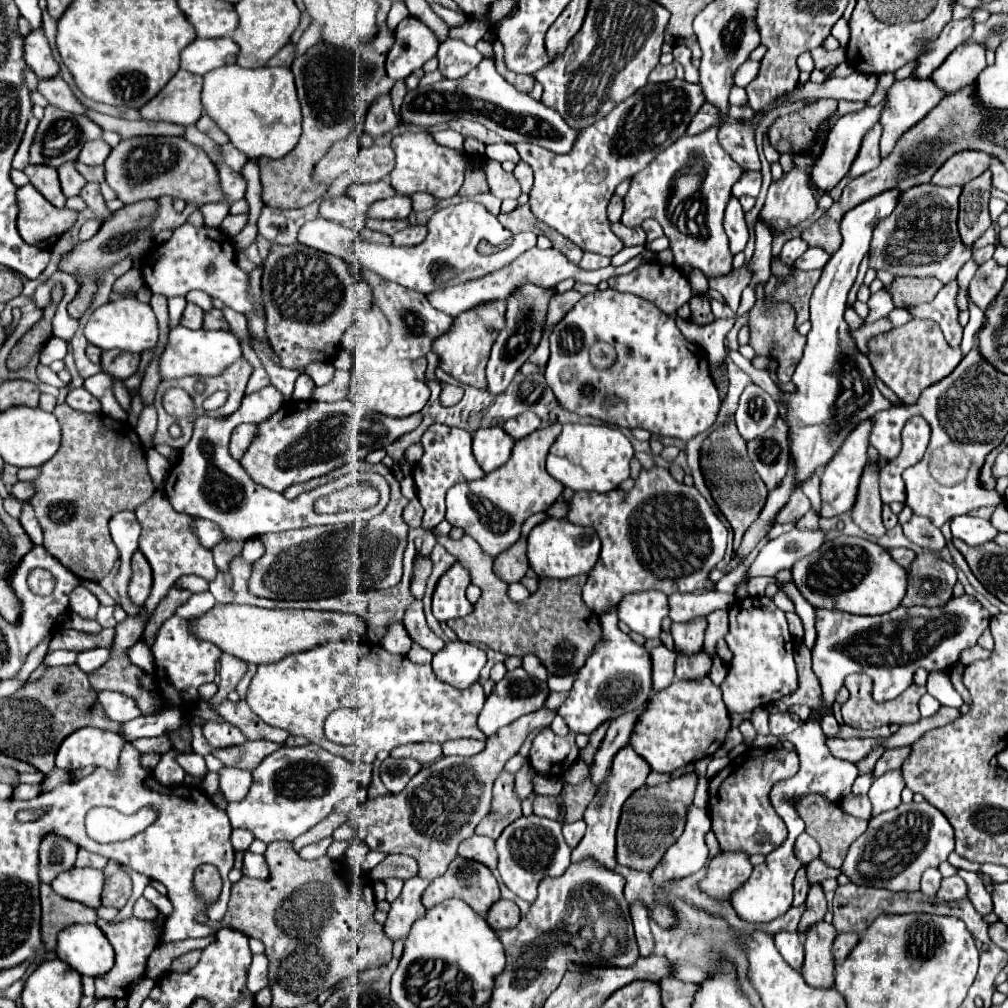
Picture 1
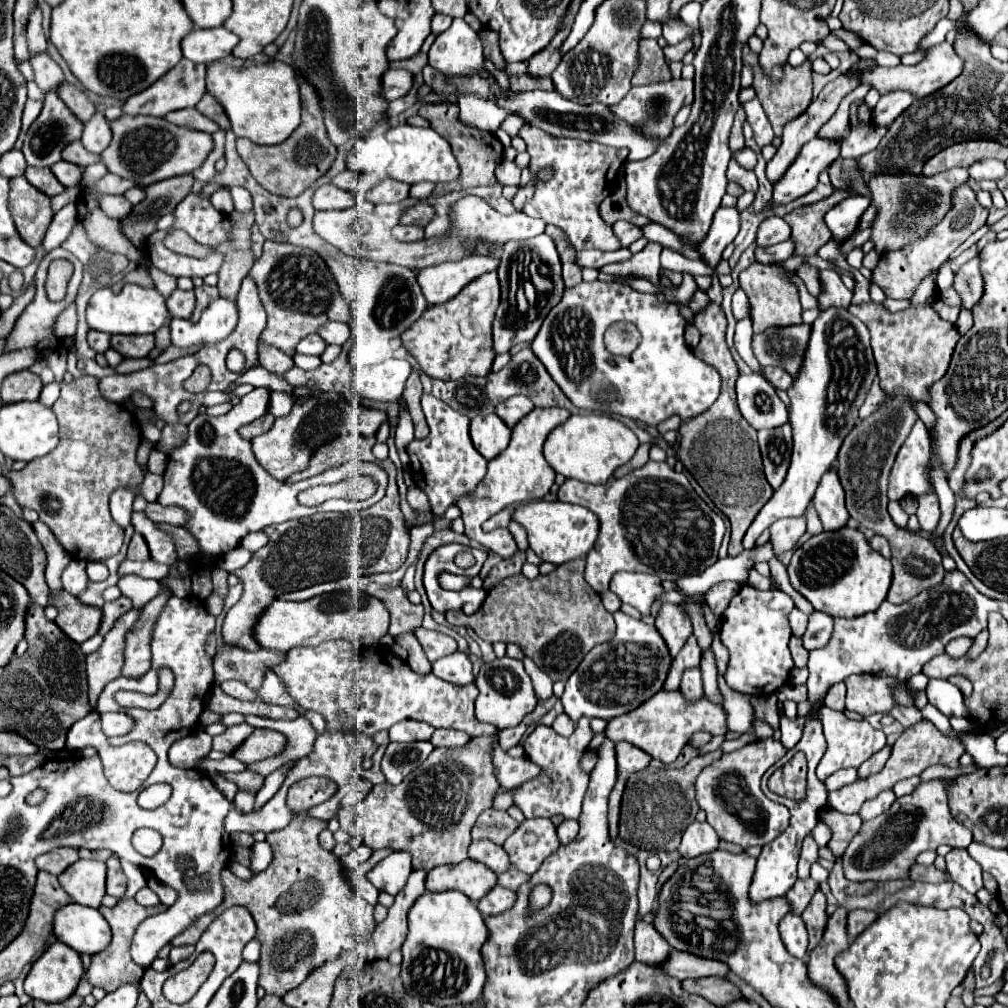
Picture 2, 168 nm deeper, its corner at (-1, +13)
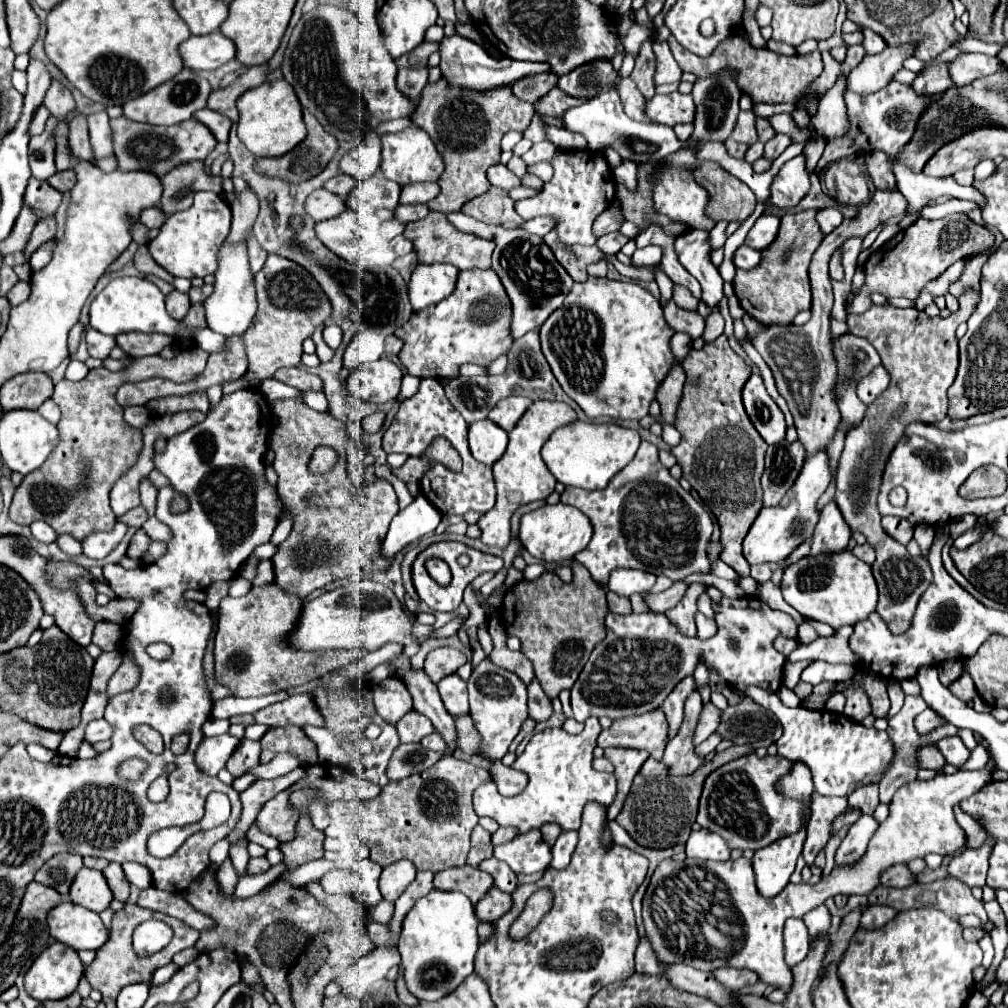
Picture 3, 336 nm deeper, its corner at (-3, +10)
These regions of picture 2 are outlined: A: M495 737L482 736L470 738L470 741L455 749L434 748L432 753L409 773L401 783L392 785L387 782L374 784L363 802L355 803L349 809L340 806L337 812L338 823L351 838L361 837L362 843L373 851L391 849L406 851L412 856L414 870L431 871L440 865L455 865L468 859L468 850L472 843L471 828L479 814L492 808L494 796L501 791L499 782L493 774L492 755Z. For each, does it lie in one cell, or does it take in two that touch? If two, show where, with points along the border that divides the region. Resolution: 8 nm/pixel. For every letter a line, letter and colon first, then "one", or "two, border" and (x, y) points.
A: one

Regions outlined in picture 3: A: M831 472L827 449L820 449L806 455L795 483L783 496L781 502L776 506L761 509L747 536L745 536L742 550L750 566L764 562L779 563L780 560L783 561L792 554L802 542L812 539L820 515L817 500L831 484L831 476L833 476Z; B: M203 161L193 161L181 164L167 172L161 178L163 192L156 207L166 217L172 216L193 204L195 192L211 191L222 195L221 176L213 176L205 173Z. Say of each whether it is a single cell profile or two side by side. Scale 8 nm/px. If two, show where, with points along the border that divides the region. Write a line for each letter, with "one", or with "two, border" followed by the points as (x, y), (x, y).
A: one
B: one

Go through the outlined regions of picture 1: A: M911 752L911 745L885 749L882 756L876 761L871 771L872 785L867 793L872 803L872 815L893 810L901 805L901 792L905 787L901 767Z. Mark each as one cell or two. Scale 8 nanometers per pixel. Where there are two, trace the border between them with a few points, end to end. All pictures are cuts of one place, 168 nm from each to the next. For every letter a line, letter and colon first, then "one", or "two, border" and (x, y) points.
A: two, border (900, 769), (894, 768), (873, 779)

